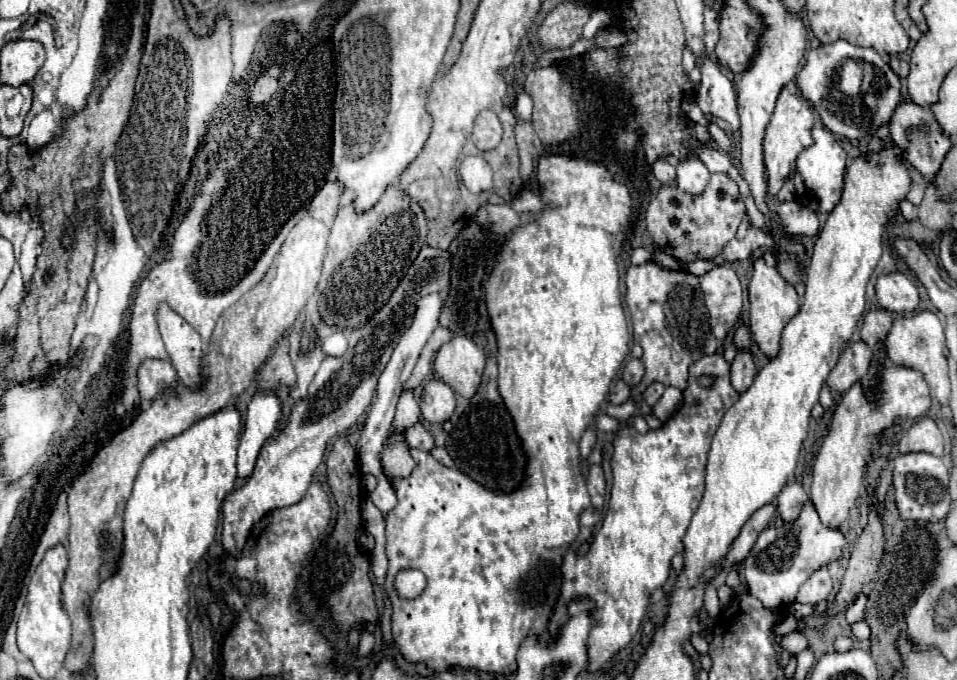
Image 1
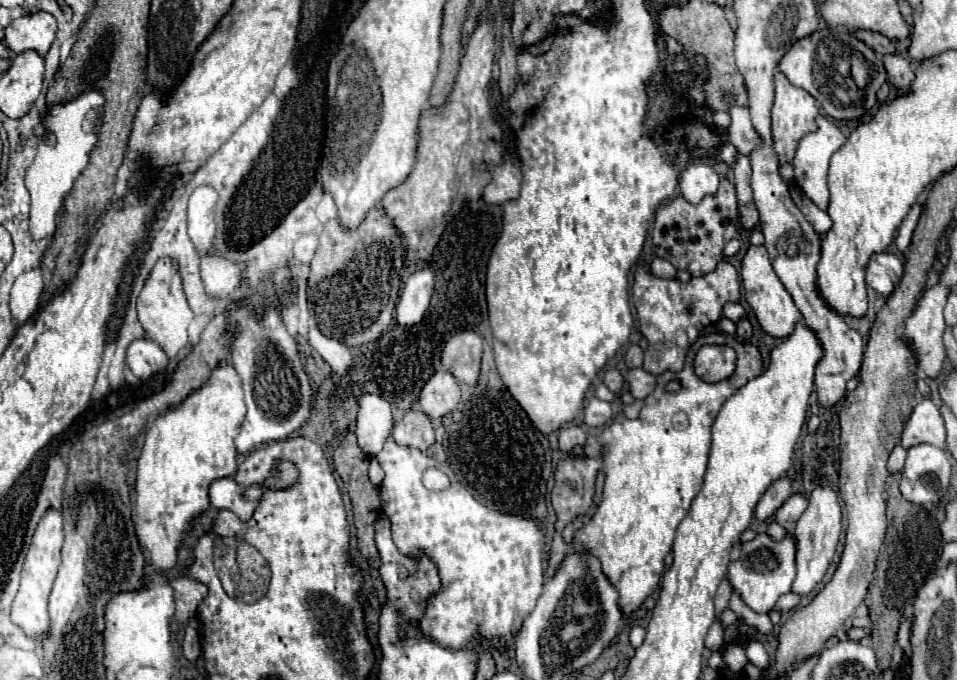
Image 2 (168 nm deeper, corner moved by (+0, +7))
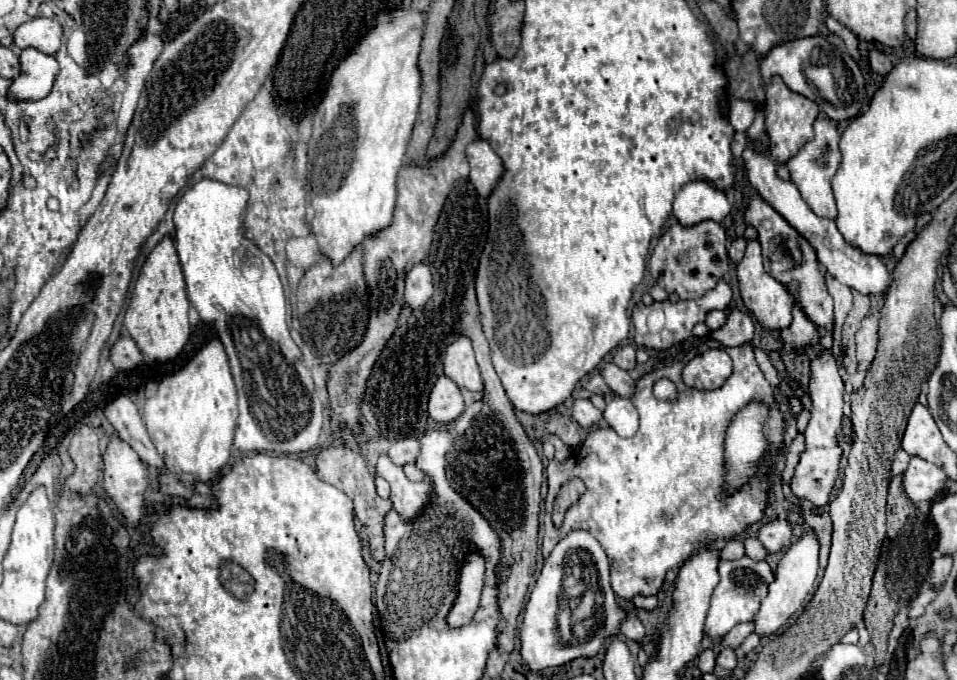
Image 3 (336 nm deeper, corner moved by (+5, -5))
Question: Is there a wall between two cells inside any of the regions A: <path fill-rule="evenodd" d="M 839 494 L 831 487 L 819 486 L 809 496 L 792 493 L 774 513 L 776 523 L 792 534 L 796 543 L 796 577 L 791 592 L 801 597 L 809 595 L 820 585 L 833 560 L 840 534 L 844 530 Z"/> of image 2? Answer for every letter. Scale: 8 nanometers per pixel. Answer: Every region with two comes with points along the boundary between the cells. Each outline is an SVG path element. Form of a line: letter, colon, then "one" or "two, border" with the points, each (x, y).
A: two, border (807, 497), (807, 506), (796, 520), (792, 534)

